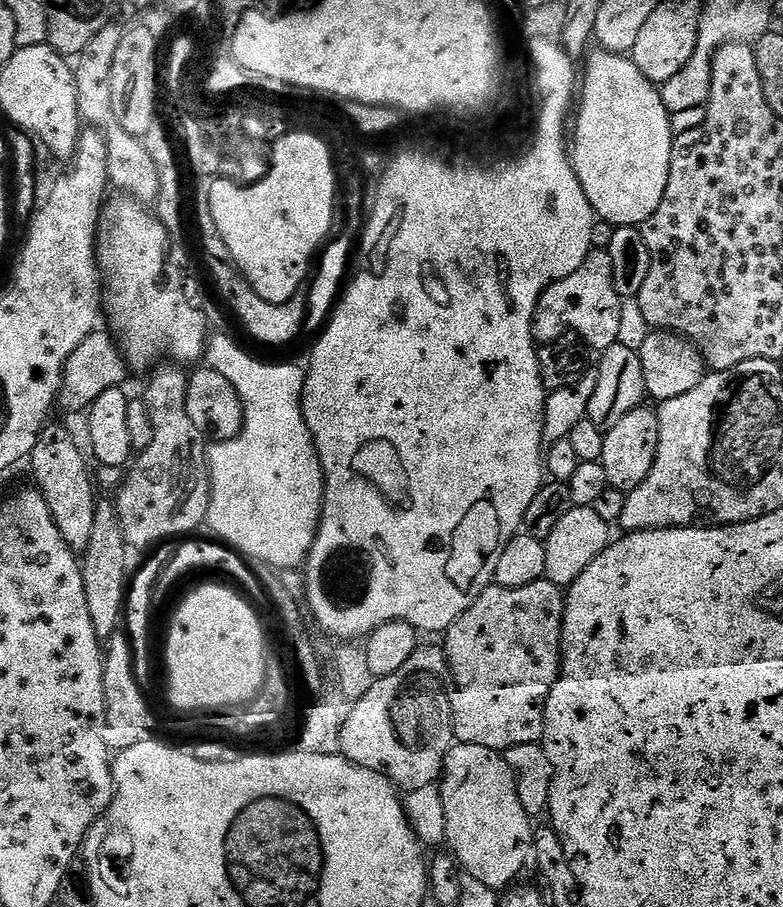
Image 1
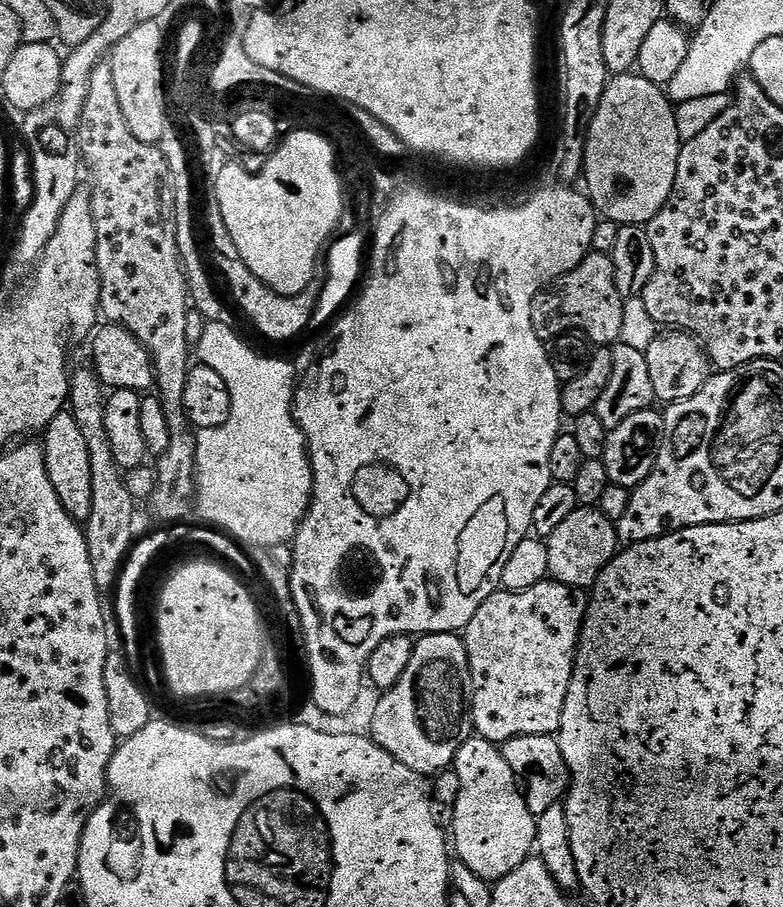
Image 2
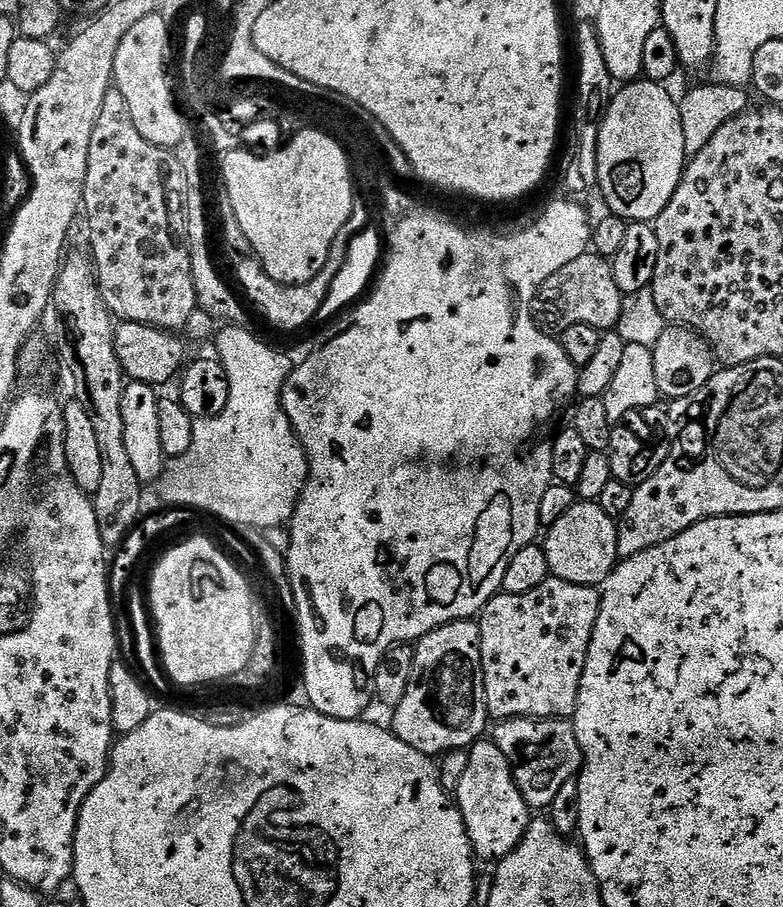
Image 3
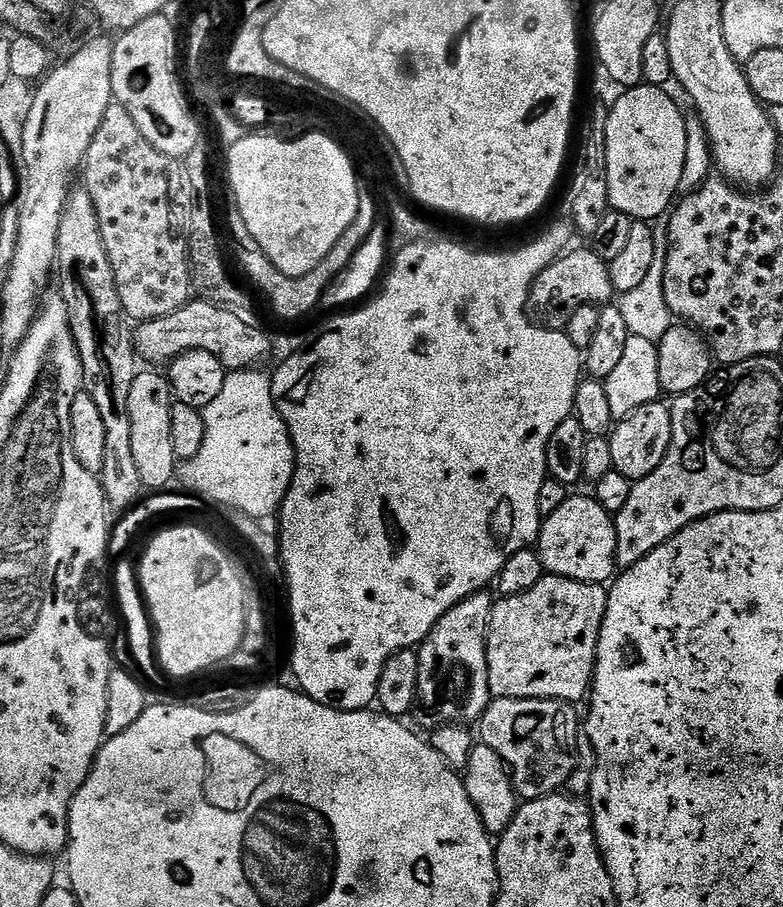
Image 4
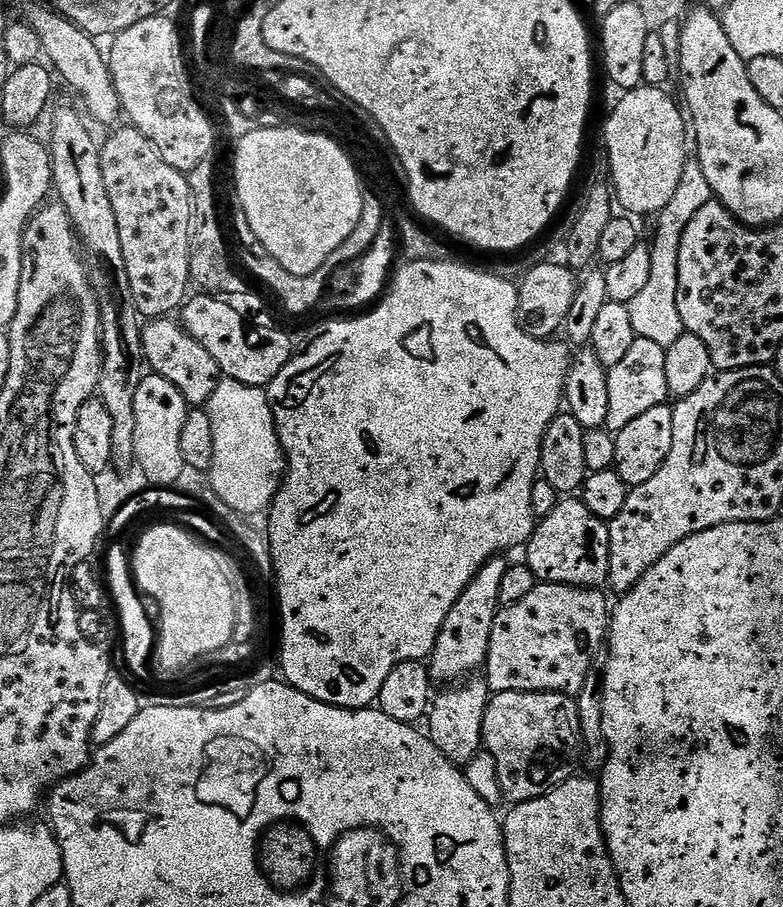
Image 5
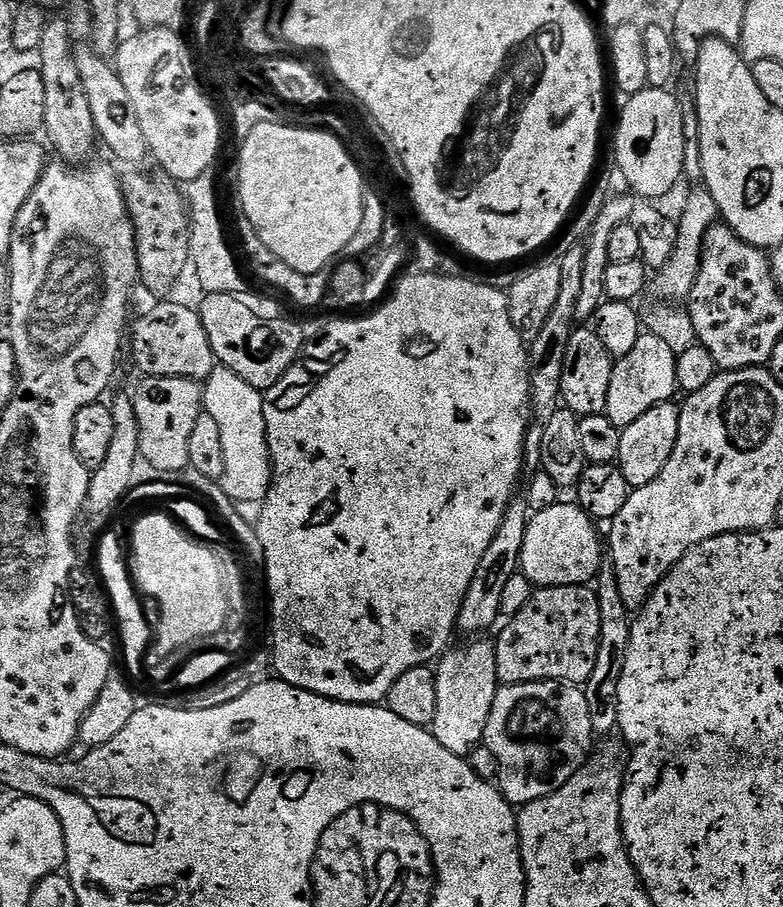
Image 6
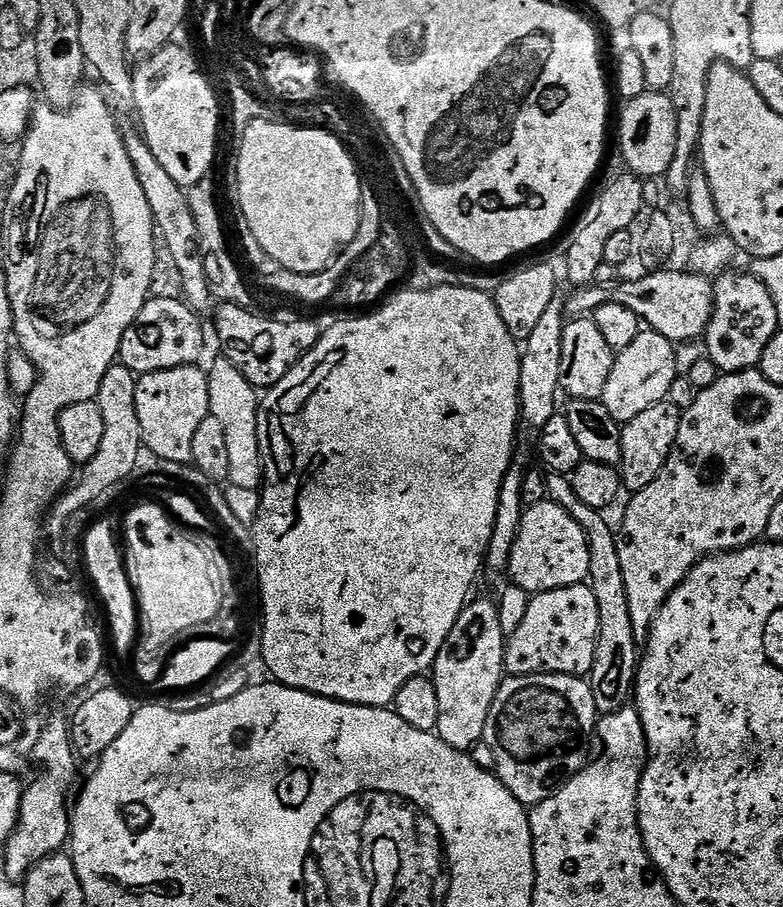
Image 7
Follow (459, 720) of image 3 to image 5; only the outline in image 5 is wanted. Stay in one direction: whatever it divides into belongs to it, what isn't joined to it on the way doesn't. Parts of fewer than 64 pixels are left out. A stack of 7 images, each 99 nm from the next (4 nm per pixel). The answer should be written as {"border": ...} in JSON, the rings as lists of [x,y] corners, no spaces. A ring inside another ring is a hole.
{"border":[[[503,555],[488,560],[478,570],[478,574],[466,586],[466,590],[454,602],[450,614],[446,614],[446,622],[442,622],[442,630],[434,642],[434,650],[430,657],[430,671],[437,681],[460,682],[471,677],[476,667],[483,665],[488,658],[490,646],[490,630],[494,626],[494,618],[500,611],[500,595],[502,594],[502,578],[506,575],[509,561]]]}

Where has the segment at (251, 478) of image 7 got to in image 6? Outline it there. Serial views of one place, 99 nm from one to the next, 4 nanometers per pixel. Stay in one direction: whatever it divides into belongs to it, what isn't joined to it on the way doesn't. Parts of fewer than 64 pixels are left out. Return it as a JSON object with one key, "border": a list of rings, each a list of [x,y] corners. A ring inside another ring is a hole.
{"border":[[[223,366],[202,384],[202,408],[218,421],[222,447],[226,453],[226,470],[219,483],[235,503],[263,502],[272,484],[272,459],[268,449],[268,431],[264,417],[264,392],[242,382],[234,370]]]}

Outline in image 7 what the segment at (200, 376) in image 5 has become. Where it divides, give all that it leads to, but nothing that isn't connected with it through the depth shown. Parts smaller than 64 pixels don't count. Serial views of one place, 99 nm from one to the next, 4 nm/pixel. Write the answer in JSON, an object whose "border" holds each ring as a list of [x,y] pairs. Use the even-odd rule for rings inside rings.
{"border":[[[153,295],[138,310],[138,318],[134,318],[132,325],[122,334],[120,343],[119,363],[124,364],[137,377],[145,376],[158,370],[174,370],[182,366],[196,366],[201,363],[200,355],[204,352],[204,324],[199,320],[197,309],[190,307],[183,299],[175,300],[172,296]]]}

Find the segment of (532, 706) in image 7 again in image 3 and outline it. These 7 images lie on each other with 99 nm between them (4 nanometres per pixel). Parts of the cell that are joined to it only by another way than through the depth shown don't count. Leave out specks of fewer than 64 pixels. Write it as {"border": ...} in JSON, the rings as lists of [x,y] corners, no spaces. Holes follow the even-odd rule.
{"border":[[[517,718],[495,725],[494,743],[508,760],[512,777],[528,803],[529,809],[548,810],[566,780],[580,771],[580,750],[576,746],[576,729],[564,718],[530,720]]]}

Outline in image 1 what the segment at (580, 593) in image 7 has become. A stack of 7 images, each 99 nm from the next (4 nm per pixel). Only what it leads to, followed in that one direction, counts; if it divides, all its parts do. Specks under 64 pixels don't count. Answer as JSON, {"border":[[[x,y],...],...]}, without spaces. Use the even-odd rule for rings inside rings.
{"border":[[[547,578],[538,582],[530,582],[530,586],[518,586],[517,588],[501,588],[493,586],[485,590],[478,599],[472,603],[470,610],[466,610],[456,619],[447,632],[443,633],[442,650],[448,665],[452,666],[452,676],[456,679],[456,692],[451,693],[452,715],[454,717],[454,736],[457,741],[465,744],[482,744],[487,748],[507,750],[519,744],[534,744],[544,739],[544,707],[548,701],[550,690],[554,686],[556,677],[560,674],[562,663],[562,645],[560,631],[564,625],[564,601],[566,592],[561,585]]]}

